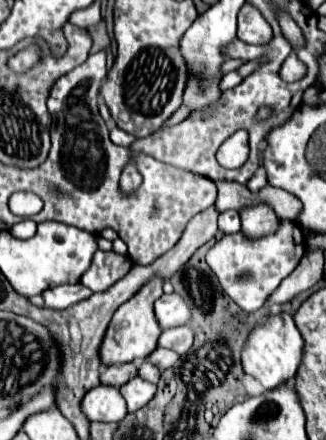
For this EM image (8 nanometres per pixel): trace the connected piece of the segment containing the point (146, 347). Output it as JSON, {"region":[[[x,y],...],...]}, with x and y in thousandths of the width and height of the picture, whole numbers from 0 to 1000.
{"region":[[[457,639],[457,648],[445,648],[445,657],[433,657],[433,666],[420,666],[420,675],[402,675],[396,684],[383,684],[383,693],[371,693],[359,702],[359,711],[347,716],[347,730],[334,734],[322,770],[310,780],[310,825],[316,830],[433,820],[482,789],[494,743],[469,711],[469,684],[500,670],[494,648],[500,648],[500,639]]]}

